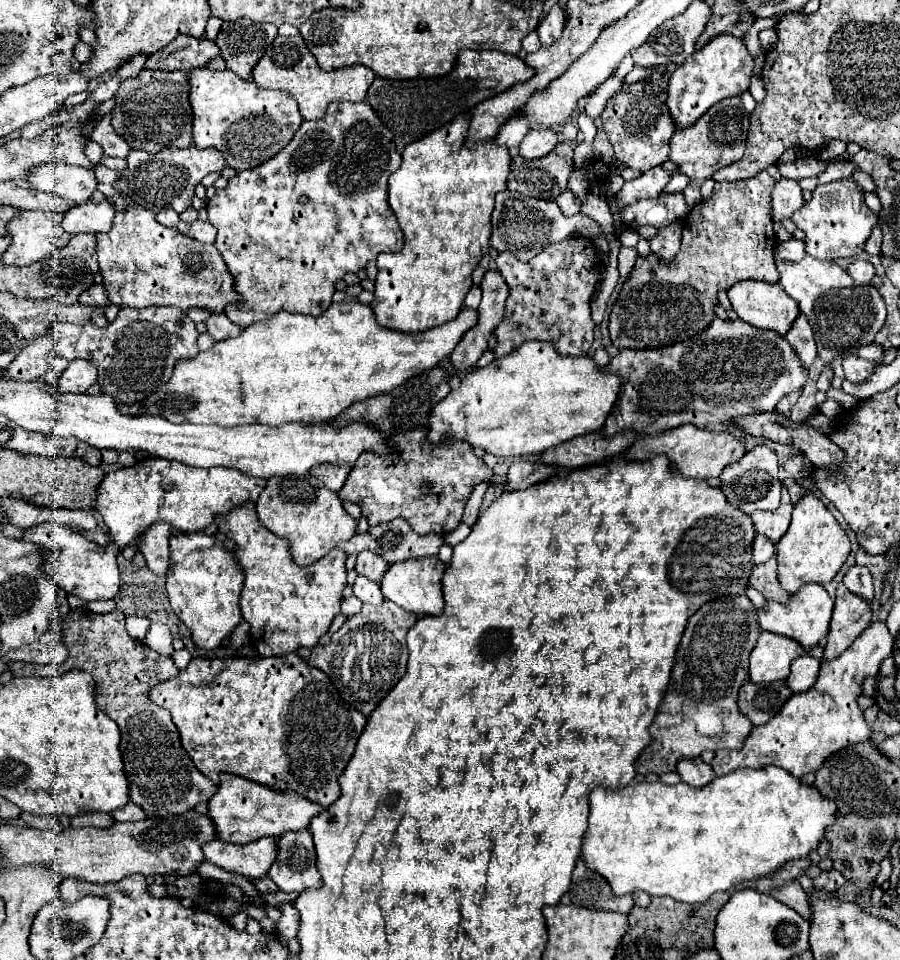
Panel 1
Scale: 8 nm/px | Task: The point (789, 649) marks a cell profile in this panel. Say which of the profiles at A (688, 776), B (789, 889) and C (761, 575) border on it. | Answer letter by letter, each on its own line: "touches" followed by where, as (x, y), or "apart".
A: apart
B: apart
C: apart

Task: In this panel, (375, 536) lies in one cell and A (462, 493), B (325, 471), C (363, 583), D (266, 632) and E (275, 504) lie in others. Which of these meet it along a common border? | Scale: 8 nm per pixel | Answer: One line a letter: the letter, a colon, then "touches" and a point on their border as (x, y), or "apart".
A: touches (409, 525)
B: apart
C: apart
D: touches (342, 550)
E: touches (346, 539)

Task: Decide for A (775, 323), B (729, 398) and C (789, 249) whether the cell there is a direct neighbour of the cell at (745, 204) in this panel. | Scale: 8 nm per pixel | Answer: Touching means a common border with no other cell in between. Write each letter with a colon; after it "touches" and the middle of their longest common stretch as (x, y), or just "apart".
A: touches (752, 278)
B: touches (670, 343)
C: touches (773, 254)

